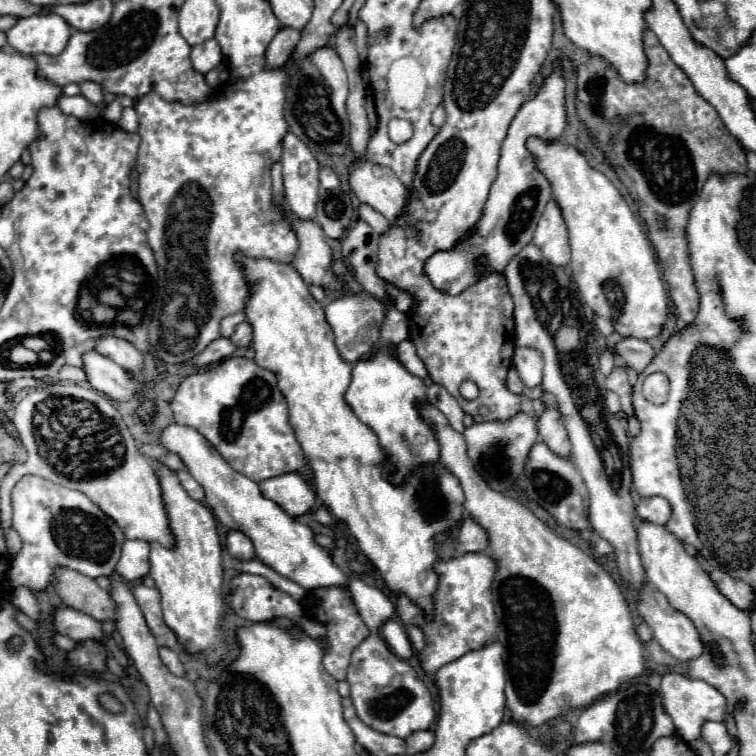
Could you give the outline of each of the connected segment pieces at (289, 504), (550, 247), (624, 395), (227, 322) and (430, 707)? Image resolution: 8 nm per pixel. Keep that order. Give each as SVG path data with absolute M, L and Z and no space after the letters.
M294 472L260 482L260 492L264 498L276 502L290 516L306 514L316 502L314 490L300 474Z
M554 200L548 202L544 214L540 216L532 242L540 248L540 252L552 266L560 266L560 268L568 266L570 262L568 230L564 226L562 212Z
M626 366L614 368L614 372L606 378L606 390L618 392L620 400L622 400L622 408L628 416L634 414L634 406L632 406L632 386L628 382L628 374L626 374Z
M238 312L238 314L232 314L232 316L226 316L226 318L222 320L222 324L220 324L220 328L222 328L222 336L228 338L228 336L236 330L236 326L238 326L240 322L244 322L244 312Z
M370 634L360 646L356 646L346 680L350 684L350 700L358 718L376 732L406 738L416 730L432 728L436 722L434 700L428 686L408 662L390 652L388 644L378 634Z

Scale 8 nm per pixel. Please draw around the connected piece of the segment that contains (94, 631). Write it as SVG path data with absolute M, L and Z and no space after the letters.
M58 606L54 608L54 630L58 634L64 634L72 640L104 640L106 634L102 632L100 628L100 622L94 620L92 616L84 614L84 612L78 612L78 610L72 610L72 608L64 608L64 606Z

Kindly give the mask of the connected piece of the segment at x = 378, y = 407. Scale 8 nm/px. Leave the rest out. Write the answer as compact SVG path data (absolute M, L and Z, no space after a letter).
M390 344L376 348L372 360L358 360L352 370L352 382L346 390L346 402L354 414L368 424L380 438L380 448L386 458L382 462L384 478L402 486L404 480L426 464L438 464L438 442L434 430L420 418L416 404L426 400L426 386L420 378L412 376L390 352Z

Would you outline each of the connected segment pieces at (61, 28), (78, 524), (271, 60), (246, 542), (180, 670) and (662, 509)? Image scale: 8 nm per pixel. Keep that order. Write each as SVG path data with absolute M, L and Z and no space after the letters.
M58 14L20 18L8 32L8 44L20 54L58 56L72 34L72 28Z
M24 476L20 482L16 482L12 490L12 528L22 538L22 550L8 564L6 580L2 584L8 592L18 586L26 586L30 590L44 590L52 584L52 570L56 566L68 566L90 578L110 576L120 558L120 546L126 540L116 522L112 522L112 518L108 518L86 494L64 488L56 482L48 482L40 476Z
M282 28L274 40L270 42L268 50L266 50L266 70L274 70L274 68L280 68L286 60L288 60L288 54L292 52L292 48L298 44L302 36L302 30L296 30L296 28Z
M238 530L228 532L226 548L236 560L252 560L254 558L254 546L252 546L250 538Z
M160 648L160 660L162 660L162 664L174 676L184 676L184 664L182 664L182 660L180 660L180 656L178 656L176 650L172 650L172 648Z
M662 496L642 498L642 502L636 506L636 514L640 520L648 520L656 524L666 524L670 518L670 512L672 512L672 506Z

